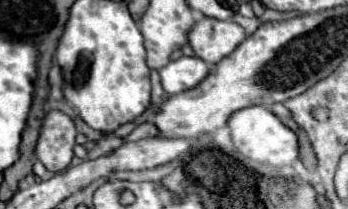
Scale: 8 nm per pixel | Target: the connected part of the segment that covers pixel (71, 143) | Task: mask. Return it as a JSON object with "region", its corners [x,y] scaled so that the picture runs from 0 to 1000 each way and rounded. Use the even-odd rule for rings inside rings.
{"region":[[[135,531],[118,579],[118,636],[101,703],[101,751],[152,828],[198,799],[216,703],[216,589],[175,531]]]}

